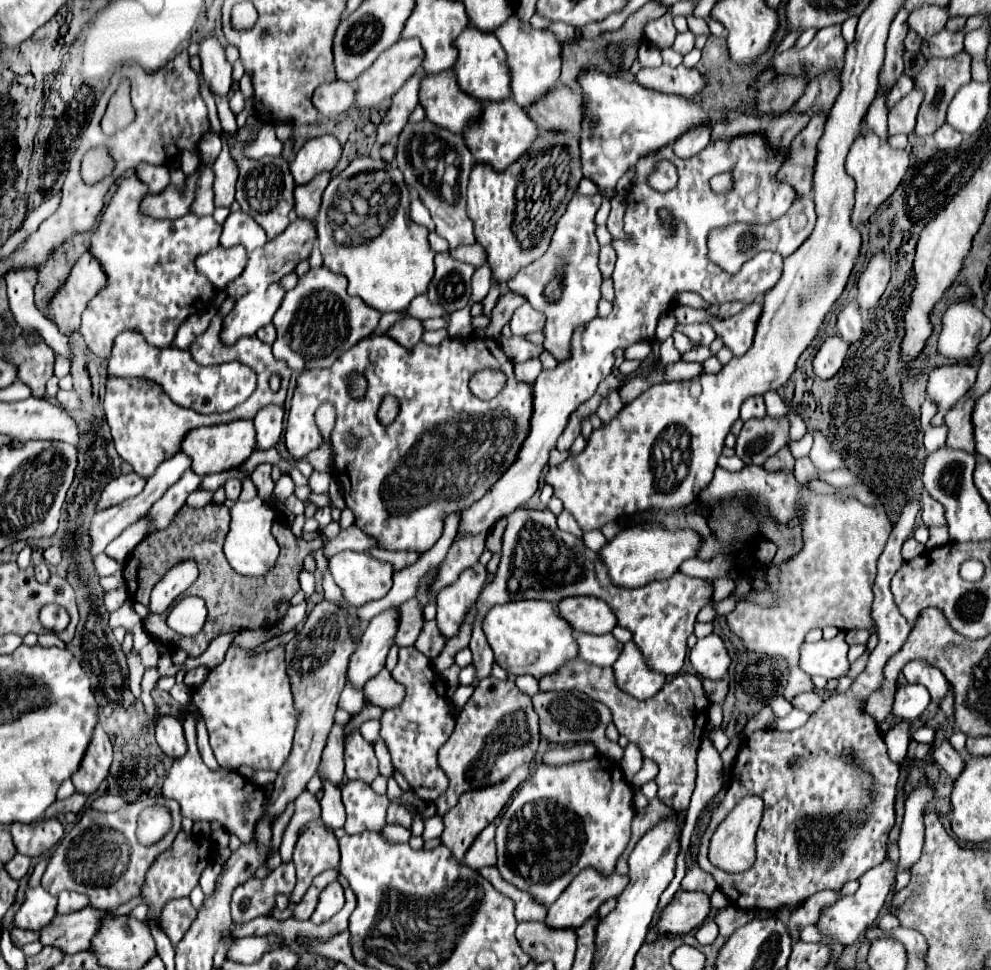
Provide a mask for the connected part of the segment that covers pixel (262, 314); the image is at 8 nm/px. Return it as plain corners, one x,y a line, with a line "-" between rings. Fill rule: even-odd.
272,283
266,293
246,293
234,305
234,309
224,317
222,341
234,345
240,337
254,335
256,329
272,323
274,313
278,311
286,291
280,283

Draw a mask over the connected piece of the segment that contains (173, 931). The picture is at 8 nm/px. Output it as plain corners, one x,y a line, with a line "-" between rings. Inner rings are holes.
176,899
168,901
162,913
162,929
170,937
170,941
176,945
184,933
192,927
196,921
196,909
190,905
190,899

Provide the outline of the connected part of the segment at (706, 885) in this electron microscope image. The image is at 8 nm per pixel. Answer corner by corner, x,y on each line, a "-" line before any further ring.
698,865
696,867
692,867
688,873
686,873
686,877
682,879
682,889
684,891
702,891
702,893
706,893
708,897
716,891
716,881
708,875
708,873
704,873

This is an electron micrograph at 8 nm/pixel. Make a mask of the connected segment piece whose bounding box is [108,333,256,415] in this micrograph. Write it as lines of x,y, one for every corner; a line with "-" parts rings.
120,333
120,337
116,337
112,357
108,361
108,375
144,377
148,381
154,381
156,385
162,387
166,395
172,397
174,403
206,415
234,409
236,405
244,403
256,389
256,373
252,373
250,367
238,361
228,363
228,369
216,365
202,367
196,365
196,361
190,357
188,351
180,351
174,347
152,349
150,345
144,345
144,337
140,337
140,333

